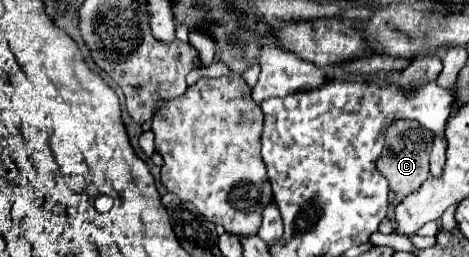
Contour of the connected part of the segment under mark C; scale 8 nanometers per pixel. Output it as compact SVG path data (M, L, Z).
M401 119L401 121L395 121L387 129L385 149L377 161L377 169L379 169L379 173L383 173L389 179L391 191L397 197L407 197L407 195L415 193L421 187L421 183L431 175L429 173L431 145L433 145L433 133L429 133L429 129L425 129L417 121Z

